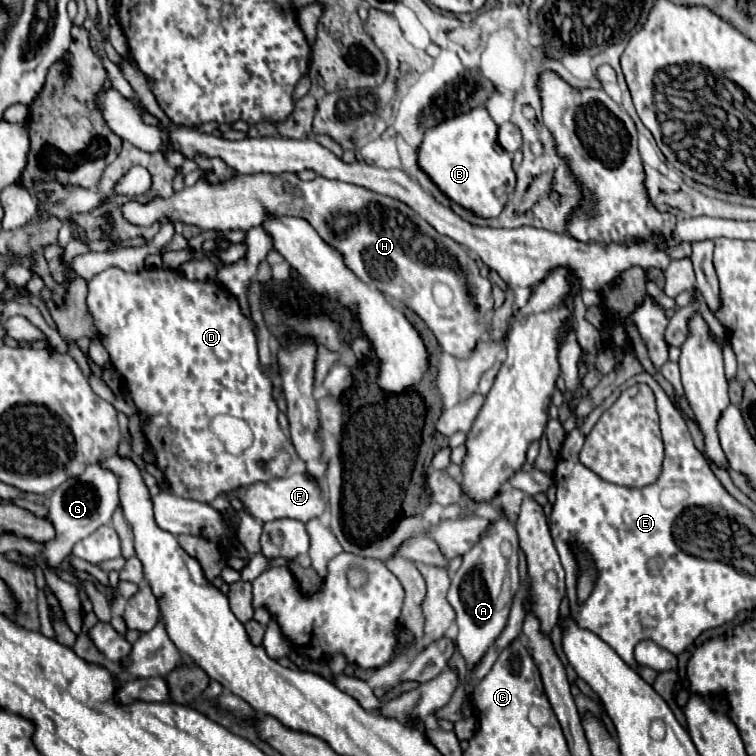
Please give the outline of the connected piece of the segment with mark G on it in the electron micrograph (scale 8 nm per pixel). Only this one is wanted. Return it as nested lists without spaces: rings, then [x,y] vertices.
[[[94,463],[94,465],[88,465],[80,477],[64,481],[56,491],[50,493],[46,507],[50,511],[50,523],[56,531],[56,539],[52,539],[52,543],[46,543],[46,549],[44,549],[44,559],[50,565],[62,563],[80,539],[88,537],[100,525],[110,523],[110,517],[120,501],[118,487],[120,487],[120,481],[116,479],[116,475],[112,475],[112,471],[104,471],[104,467]]]

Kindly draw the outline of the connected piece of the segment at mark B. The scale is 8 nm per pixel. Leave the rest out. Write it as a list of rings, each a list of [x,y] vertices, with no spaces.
[[[484,107],[458,115],[426,131],[418,147],[418,167],[454,203],[478,217],[498,217],[516,187],[512,155],[498,145],[498,127]]]

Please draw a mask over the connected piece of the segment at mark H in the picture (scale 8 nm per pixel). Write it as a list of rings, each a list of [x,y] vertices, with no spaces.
[[[256,173],[256,175],[236,175],[230,181],[224,181],[220,185],[208,185],[198,181],[192,187],[184,187],[180,193],[174,193],[168,199],[154,197],[148,203],[128,201],[120,207],[122,217],[140,227],[152,227],[154,223],[184,223],[184,225],[196,225],[202,231],[226,231],[226,229],[242,229],[248,231],[250,227],[258,227],[266,213],[270,215],[294,215],[306,219],[316,233],[330,245],[344,255],[344,263],[348,269],[352,269],[364,283],[370,287],[382,291],[386,297],[396,299],[398,303],[410,307],[416,315],[424,319],[424,323],[430,327],[430,331],[436,335],[440,347],[444,353],[456,355],[456,357],[468,357],[472,349],[476,347],[478,339],[484,339],[488,335],[488,323],[486,313],[492,311],[492,283],[486,277],[480,277],[478,265],[474,259],[466,253],[462,245],[452,241],[450,237],[440,235],[436,229],[426,225],[416,211],[412,211],[406,203],[374,193],[370,189],[332,181],[326,177],[316,177],[312,181],[300,181],[294,173]]]

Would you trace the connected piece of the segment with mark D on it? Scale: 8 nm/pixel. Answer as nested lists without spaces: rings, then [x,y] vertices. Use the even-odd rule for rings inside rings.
[[[112,267],[112,269],[106,269],[100,275],[96,275],[92,281],[88,281],[88,309],[90,309],[92,317],[94,317],[96,327],[98,327],[100,341],[106,347],[106,351],[110,353],[110,361],[112,361],[114,369],[126,381],[128,395],[134,399],[138,411],[146,411],[150,415],[150,421],[146,425],[148,445],[156,453],[156,465],[166,475],[166,479],[170,481],[170,485],[172,485],[172,489],[176,491],[178,497],[210,503],[220,493],[230,493],[230,491],[236,491],[240,487],[250,487],[252,483],[258,483],[258,481],[268,481],[268,479],[286,475],[286,469],[290,465],[290,453],[288,453],[290,439],[282,433],[282,429],[280,429],[280,425],[276,421],[278,409],[276,409],[276,403],[272,399],[272,377],[266,375],[264,369],[260,367],[258,349],[256,349],[256,335],[252,331],[250,321],[240,313],[238,301],[224,287],[220,287],[216,281],[206,281],[206,283],[190,281],[180,271],[174,271],[174,269],[142,269],[138,273],[126,273],[126,271],[120,271],[116,267]],[[223,416],[244,419],[250,425],[254,441],[252,441],[252,445],[248,449],[244,449],[244,453],[239,455],[228,453],[224,444],[210,429],[210,426],[215,425],[216,421],[222,421],[223,424]],[[258,461],[268,461],[268,467],[260,469]]]

